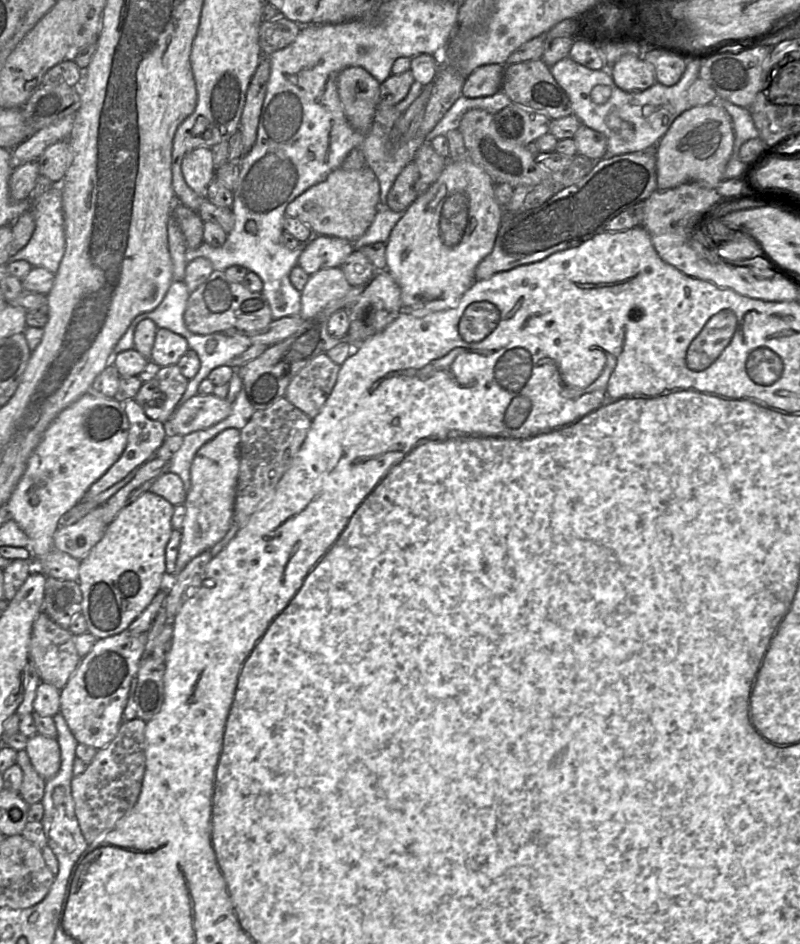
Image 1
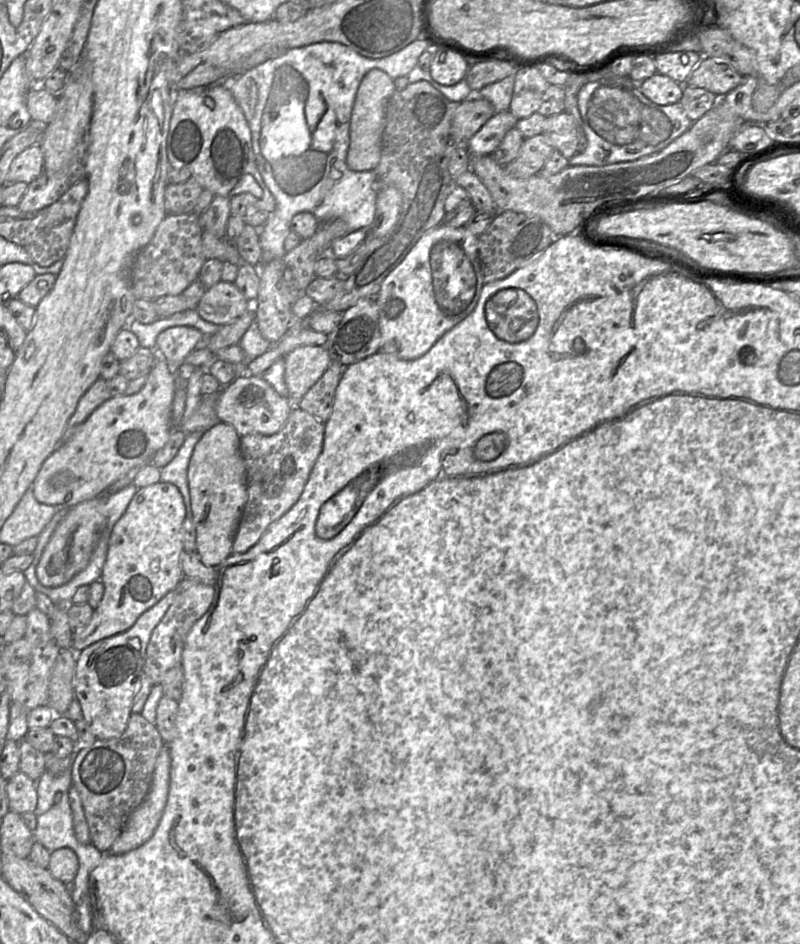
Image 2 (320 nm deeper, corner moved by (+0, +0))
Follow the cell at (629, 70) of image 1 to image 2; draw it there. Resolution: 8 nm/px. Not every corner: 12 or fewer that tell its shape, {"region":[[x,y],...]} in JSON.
{"region":[[658,72],[637,85],[658,105],[680,102],[683,85]]}

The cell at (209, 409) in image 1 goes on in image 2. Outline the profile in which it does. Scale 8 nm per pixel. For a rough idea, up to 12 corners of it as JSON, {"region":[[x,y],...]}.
{"region":[[238,376],[216,404],[240,436],[272,435],[293,406],[262,376]]}

